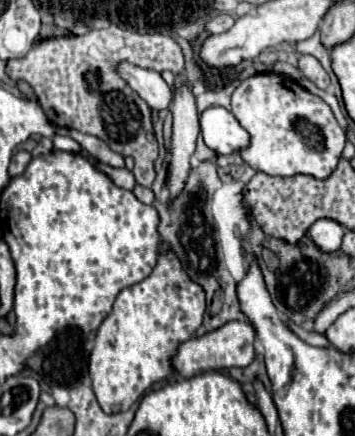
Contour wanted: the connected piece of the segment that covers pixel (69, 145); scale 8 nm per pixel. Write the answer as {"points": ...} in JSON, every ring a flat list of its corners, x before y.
{"points":[[55,135,53,137,53,145,55,145,55,149,61,149,61,151,71,151,71,153,79,153,81,151,81,147,73,139,69,139,69,137]]}

